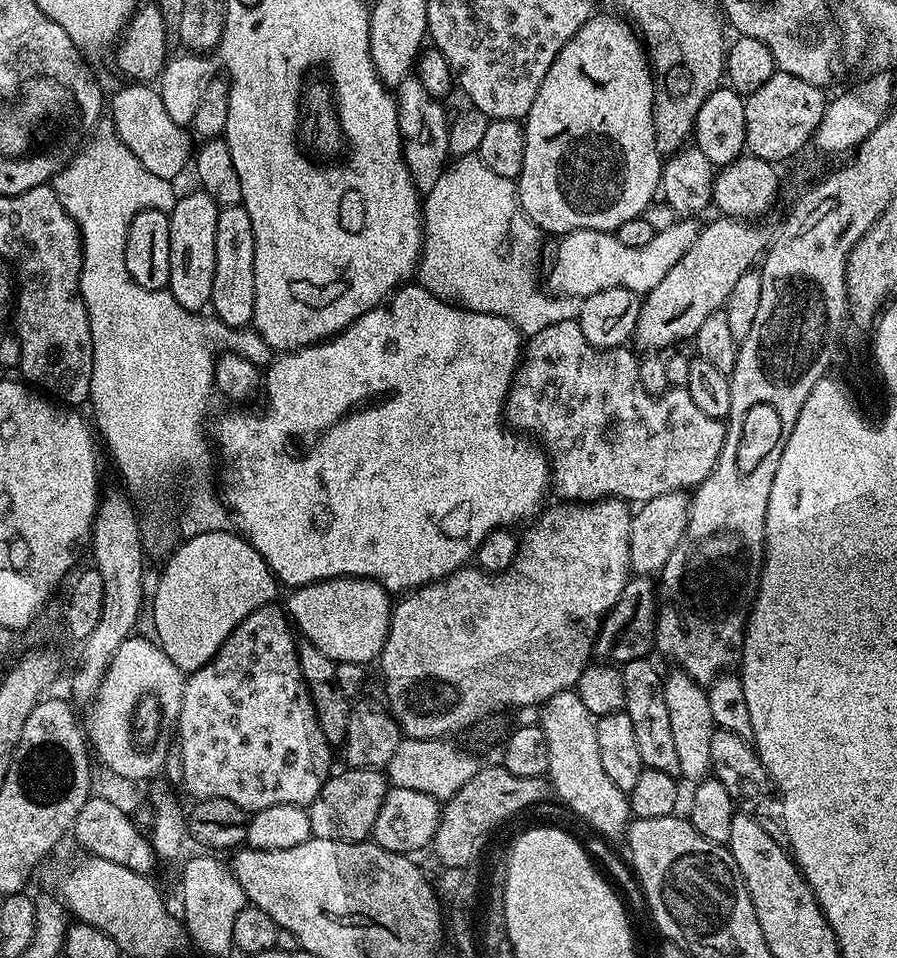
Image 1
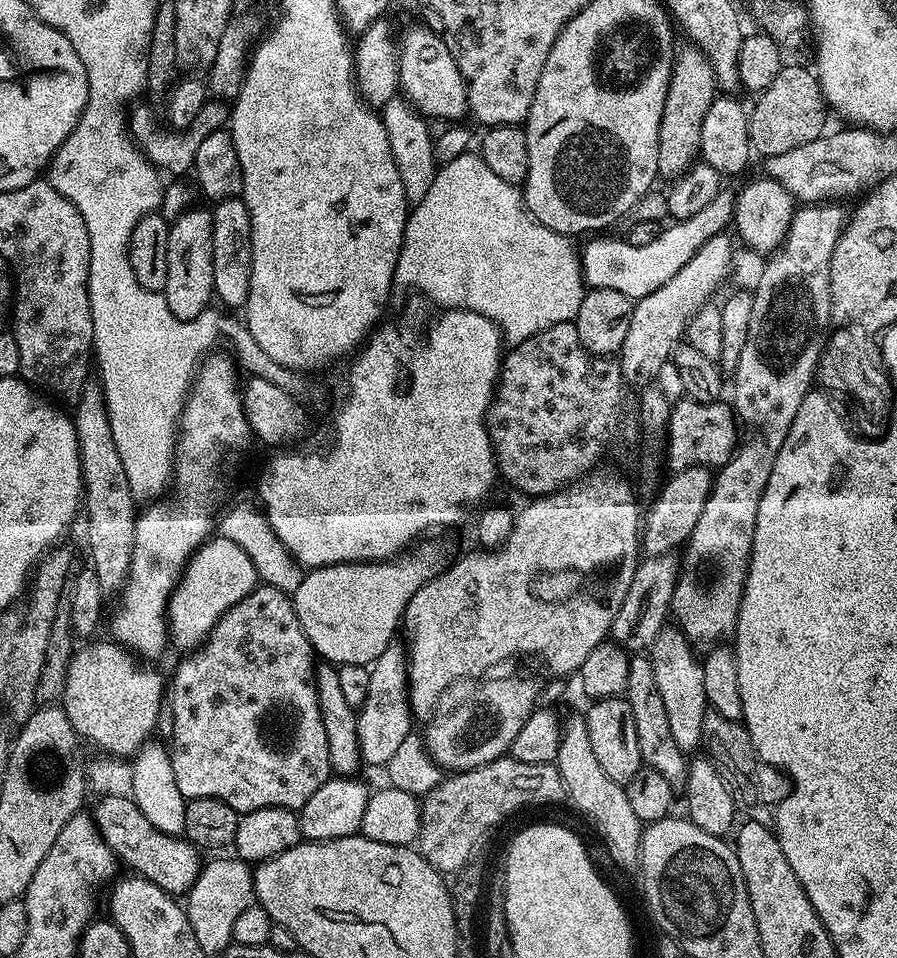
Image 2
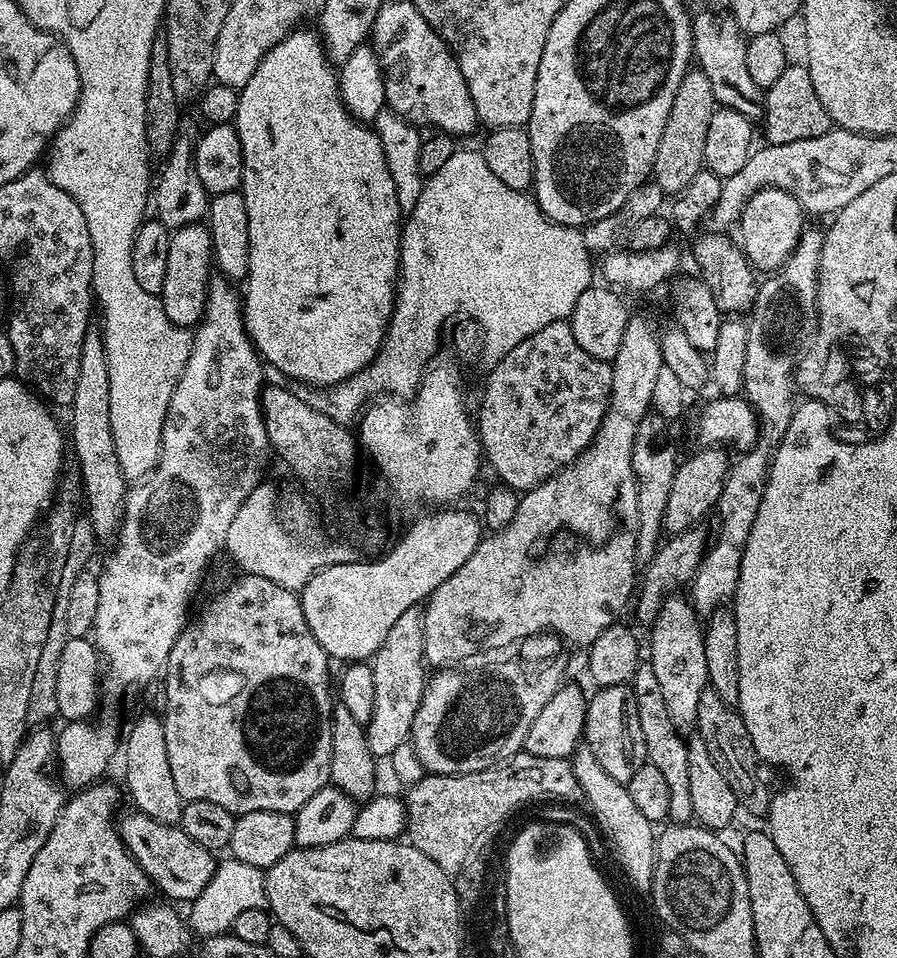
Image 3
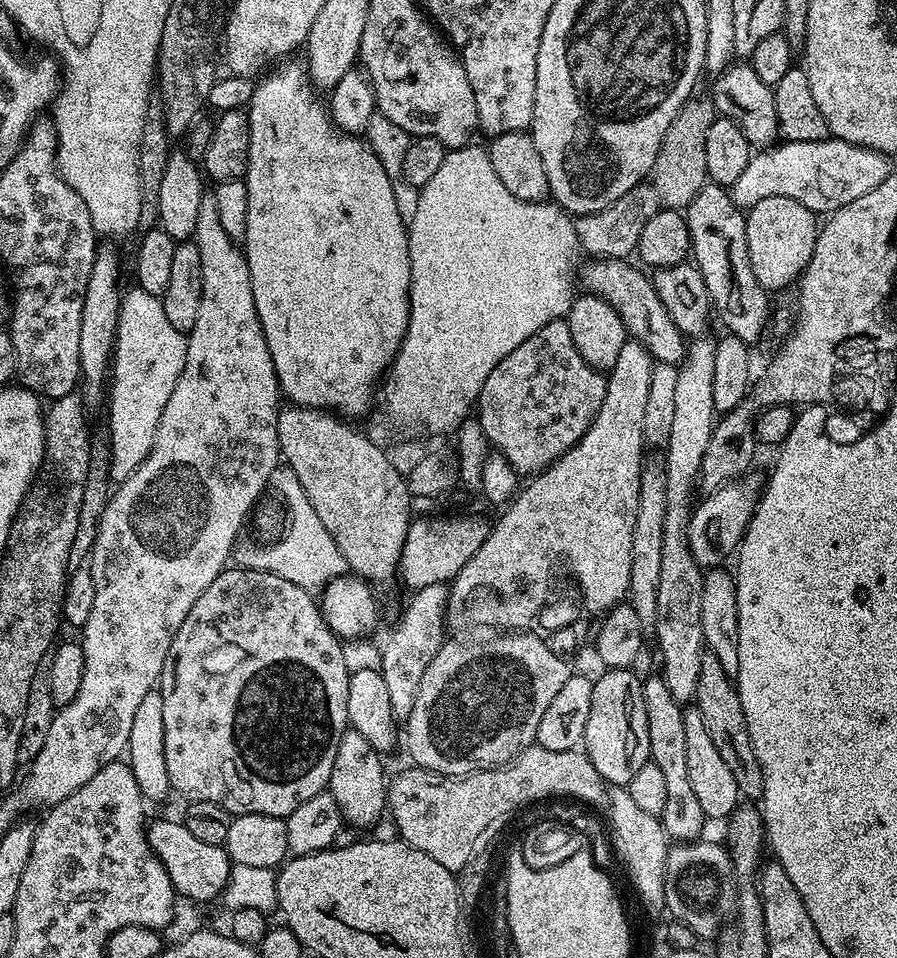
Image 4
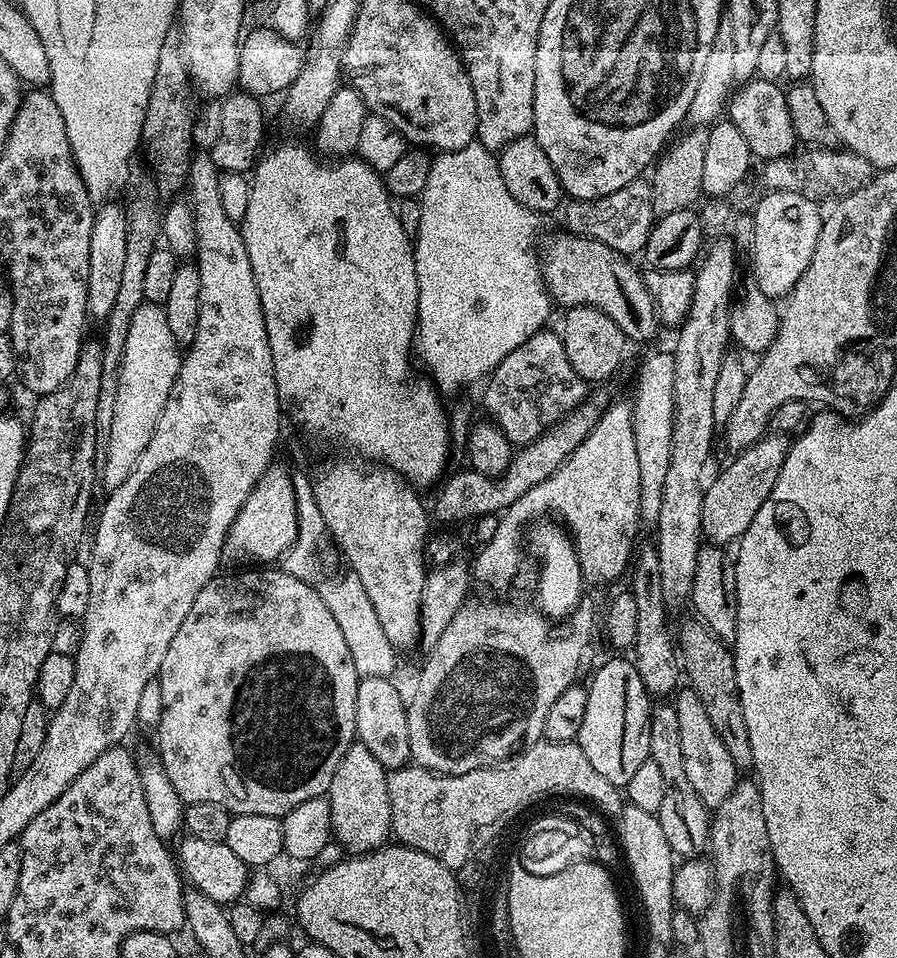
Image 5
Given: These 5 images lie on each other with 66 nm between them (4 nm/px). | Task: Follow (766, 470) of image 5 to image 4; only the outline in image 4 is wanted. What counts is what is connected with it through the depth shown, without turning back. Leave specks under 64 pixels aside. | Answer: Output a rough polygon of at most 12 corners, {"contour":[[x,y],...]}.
{"contour":[[729,480],[692,509],[701,566],[731,557],[756,513],[761,481]]}

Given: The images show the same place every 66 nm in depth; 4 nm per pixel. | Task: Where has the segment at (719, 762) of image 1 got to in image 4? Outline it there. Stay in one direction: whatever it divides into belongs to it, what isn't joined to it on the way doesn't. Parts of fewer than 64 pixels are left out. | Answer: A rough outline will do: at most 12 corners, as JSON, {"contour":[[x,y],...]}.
{"contour":[[700,667],[694,706],[741,795],[759,799],[757,762],[735,683]]}

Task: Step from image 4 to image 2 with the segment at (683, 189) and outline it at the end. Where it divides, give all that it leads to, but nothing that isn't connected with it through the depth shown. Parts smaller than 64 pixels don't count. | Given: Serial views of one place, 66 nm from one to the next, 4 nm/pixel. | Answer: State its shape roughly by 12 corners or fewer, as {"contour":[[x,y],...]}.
{"contour":[[697,46],[674,56],[658,173],[697,163],[702,122],[718,95]]}

